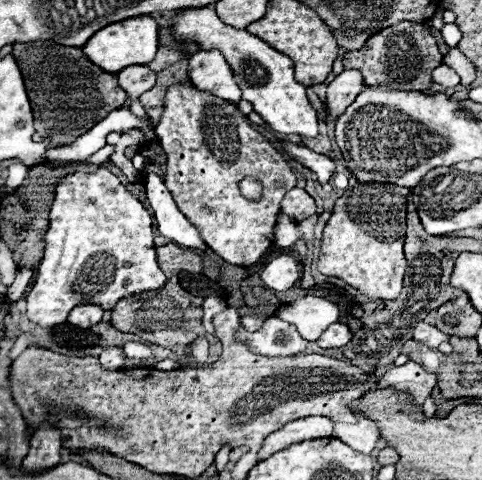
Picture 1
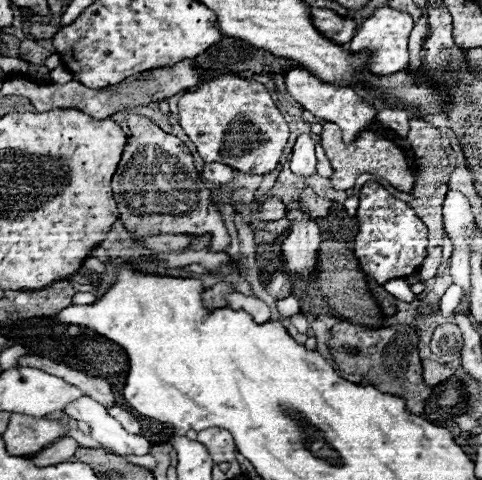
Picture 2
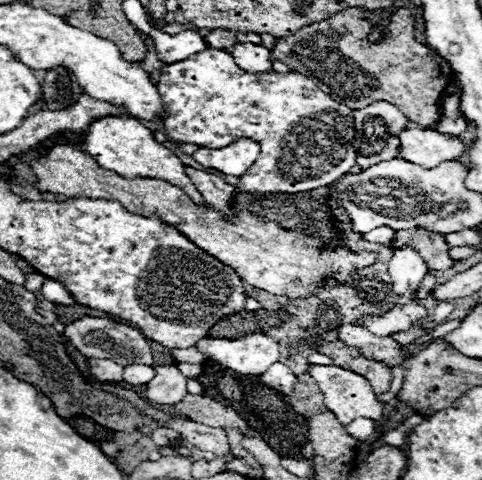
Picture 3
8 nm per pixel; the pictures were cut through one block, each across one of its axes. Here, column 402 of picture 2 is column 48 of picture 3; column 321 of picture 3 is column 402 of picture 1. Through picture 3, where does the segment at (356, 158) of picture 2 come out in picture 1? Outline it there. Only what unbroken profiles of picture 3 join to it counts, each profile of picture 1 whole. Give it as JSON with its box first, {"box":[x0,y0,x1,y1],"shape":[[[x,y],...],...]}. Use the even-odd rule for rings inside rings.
{"box":[318,182,410,300],"shape":[[[356,182],[348,188],[334,206],[322,236],[318,270],[324,276],[334,276],[366,294],[370,300],[396,300],[402,292],[406,272],[404,232],[406,232],[406,202],[410,190],[394,184]]]}

